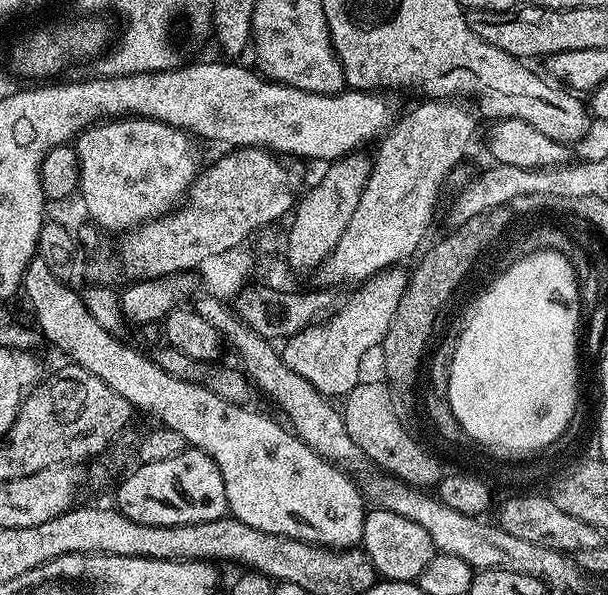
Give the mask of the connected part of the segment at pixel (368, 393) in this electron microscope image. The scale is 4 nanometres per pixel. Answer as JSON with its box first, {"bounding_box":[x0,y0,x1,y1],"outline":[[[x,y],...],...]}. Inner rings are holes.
{"bounding_box":[340,381,444,487],"outline":[[[359,381],[358,385],[344,395],[343,402],[346,403],[341,404],[340,411],[344,424],[347,426],[348,435],[362,453],[363,459],[371,458],[378,465],[379,471],[404,480],[409,486],[437,487],[444,477],[444,469],[442,470],[441,464],[409,434],[411,431],[397,419],[393,404],[390,402],[390,390],[385,381]]]}

